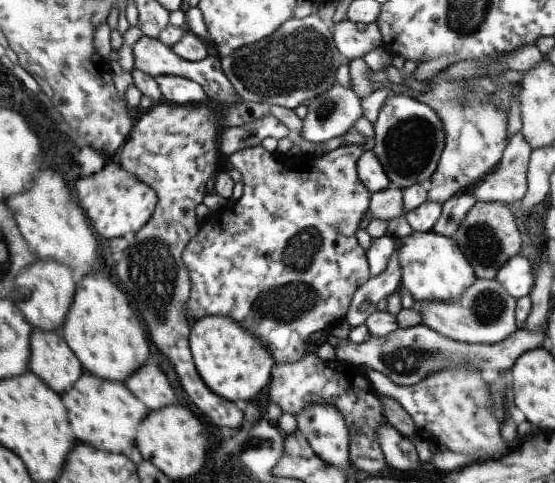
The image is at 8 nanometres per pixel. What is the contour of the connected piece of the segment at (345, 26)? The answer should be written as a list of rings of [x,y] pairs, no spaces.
[[[348,18],[331,26],[337,48],[349,62],[356,58],[363,58],[382,44],[383,35],[377,23],[368,24],[365,31],[357,30],[355,22]]]

